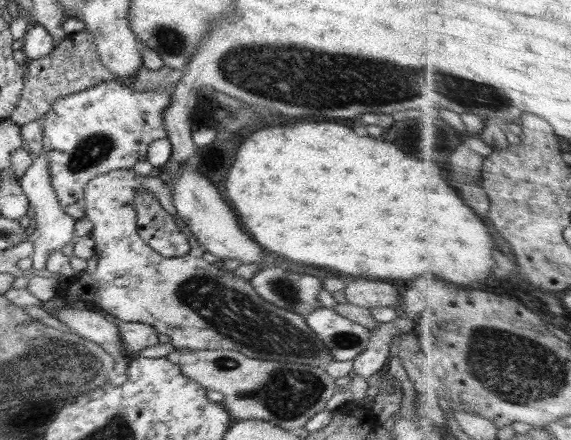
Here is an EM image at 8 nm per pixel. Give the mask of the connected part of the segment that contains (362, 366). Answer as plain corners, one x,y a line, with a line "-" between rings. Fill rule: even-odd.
401,315
389,323
380,323
377,329
369,329
369,345
352,361
353,371
364,379
384,372
393,354
395,339
403,333
415,333
414,329
415,319

